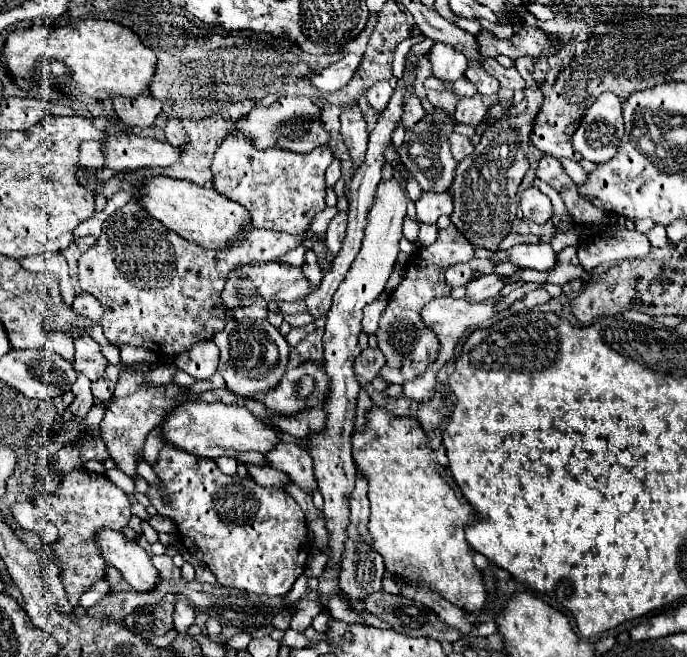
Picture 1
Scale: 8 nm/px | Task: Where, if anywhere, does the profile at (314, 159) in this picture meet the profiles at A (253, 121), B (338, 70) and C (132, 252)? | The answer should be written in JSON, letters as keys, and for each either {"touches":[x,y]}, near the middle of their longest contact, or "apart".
{"A":{"touches":[274,147]},"B":"apart","C":{"touches":[277,231]}}

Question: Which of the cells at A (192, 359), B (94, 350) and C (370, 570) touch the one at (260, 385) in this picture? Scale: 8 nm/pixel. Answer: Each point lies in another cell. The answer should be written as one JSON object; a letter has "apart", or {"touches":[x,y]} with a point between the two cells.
{"A":{"touches":[219,353]},"B":"apart","C":"apart"}

